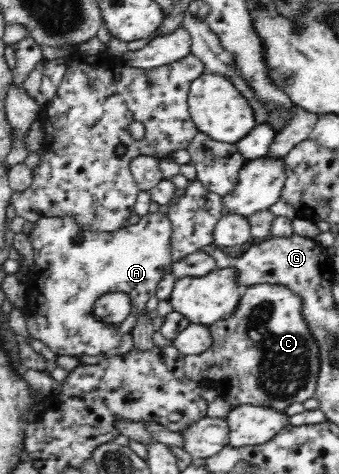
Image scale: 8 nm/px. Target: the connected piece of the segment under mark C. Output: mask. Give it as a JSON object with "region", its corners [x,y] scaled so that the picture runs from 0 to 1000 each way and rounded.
{"region":[[[767,599],[720,608],[690,660],[667,673],[617,686],[622,728],[584,751],[540,753],[540,795],[596,816],[614,812],[684,861],[749,854],[844,873],[864,850],[894,852],[929,833],[944,762],[938,724],[914,709],[903,679],[888,667],[888,633],[879,620],[838,603]]]}

